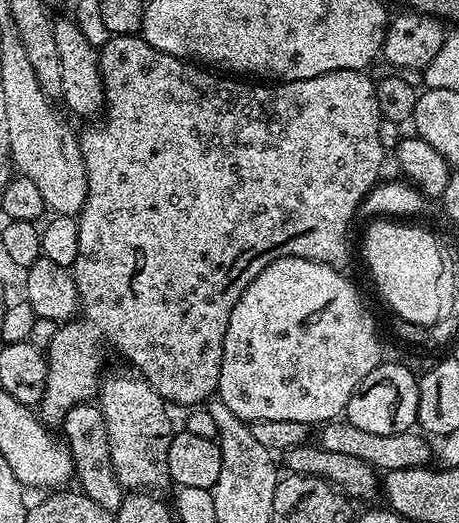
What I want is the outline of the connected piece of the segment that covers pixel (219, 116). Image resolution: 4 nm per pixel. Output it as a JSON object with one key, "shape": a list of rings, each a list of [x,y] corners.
{"shape":[[[113,35],[106,40],[108,43],[101,47],[99,51],[99,68],[103,74],[103,98],[105,100],[105,110],[102,112],[100,121],[96,127],[91,127],[87,132],[78,136],[81,157],[84,158],[85,169],[88,177],[87,200],[77,214],[79,221],[79,240],[77,241],[77,261],[73,268],[76,281],[76,289],[79,294],[81,310],[74,318],[68,319],[57,329],[53,341],[45,349],[47,356],[47,376],[45,377],[45,393],[43,400],[39,402],[37,414],[44,423],[48,425],[62,424],[63,419],[73,409],[82,403],[92,402],[99,394],[101,376],[103,369],[103,347],[112,347],[123,359],[128,359],[132,363],[134,370],[147,380],[147,383],[158,393],[168,404],[180,403],[183,409],[191,409],[196,405],[206,404],[219,390],[219,378],[221,377],[221,353],[225,345],[225,329],[229,329],[229,313],[233,313],[233,305],[241,301],[241,293],[245,293],[248,285],[265,270],[273,261],[285,257],[301,257],[302,259],[312,259],[318,263],[324,263],[336,269],[346,268],[347,263],[347,234],[351,231],[351,222],[357,219],[359,207],[363,199],[380,182],[383,171],[383,155],[385,148],[381,145],[379,136],[379,125],[381,116],[377,105],[377,93],[375,92],[376,80],[370,79],[370,74],[361,71],[334,71],[333,73],[321,73],[321,77],[309,77],[301,81],[289,81],[288,83],[275,83],[268,85],[263,81],[240,81],[235,77],[224,77],[219,73],[212,73],[194,62],[178,59],[169,53],[161,53],[161,49],[153,49],[139,35]]]}

